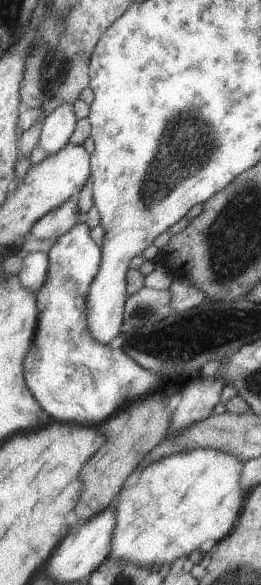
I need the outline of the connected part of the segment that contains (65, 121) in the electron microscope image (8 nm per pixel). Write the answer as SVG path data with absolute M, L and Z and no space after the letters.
M61 103L45 118L40 132L39 146L48 155L59 152L67 143L71 133L75 130L77 115L74 111L74 103Z

